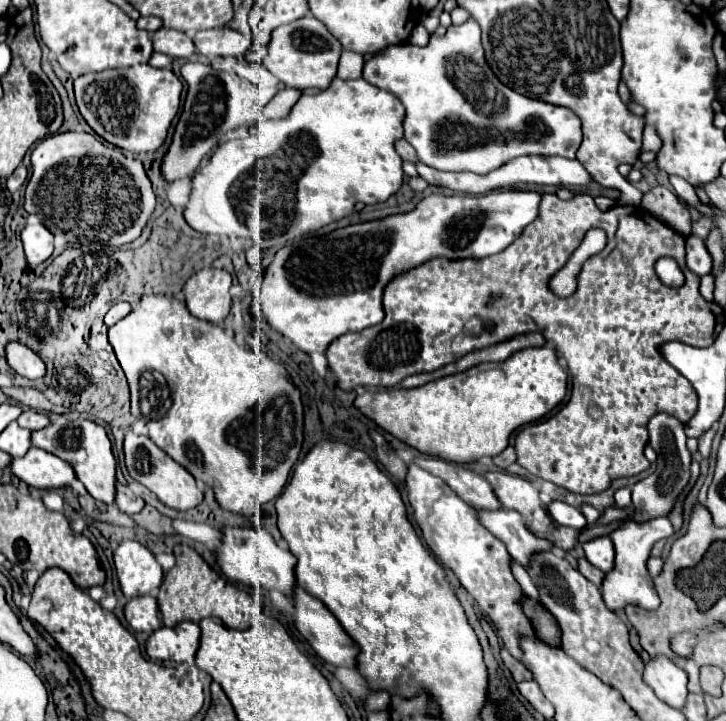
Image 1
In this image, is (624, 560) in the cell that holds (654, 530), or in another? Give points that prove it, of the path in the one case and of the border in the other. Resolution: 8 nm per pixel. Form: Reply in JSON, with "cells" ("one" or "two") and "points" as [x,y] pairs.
{"cells":"one","points":[[639,549]]}

